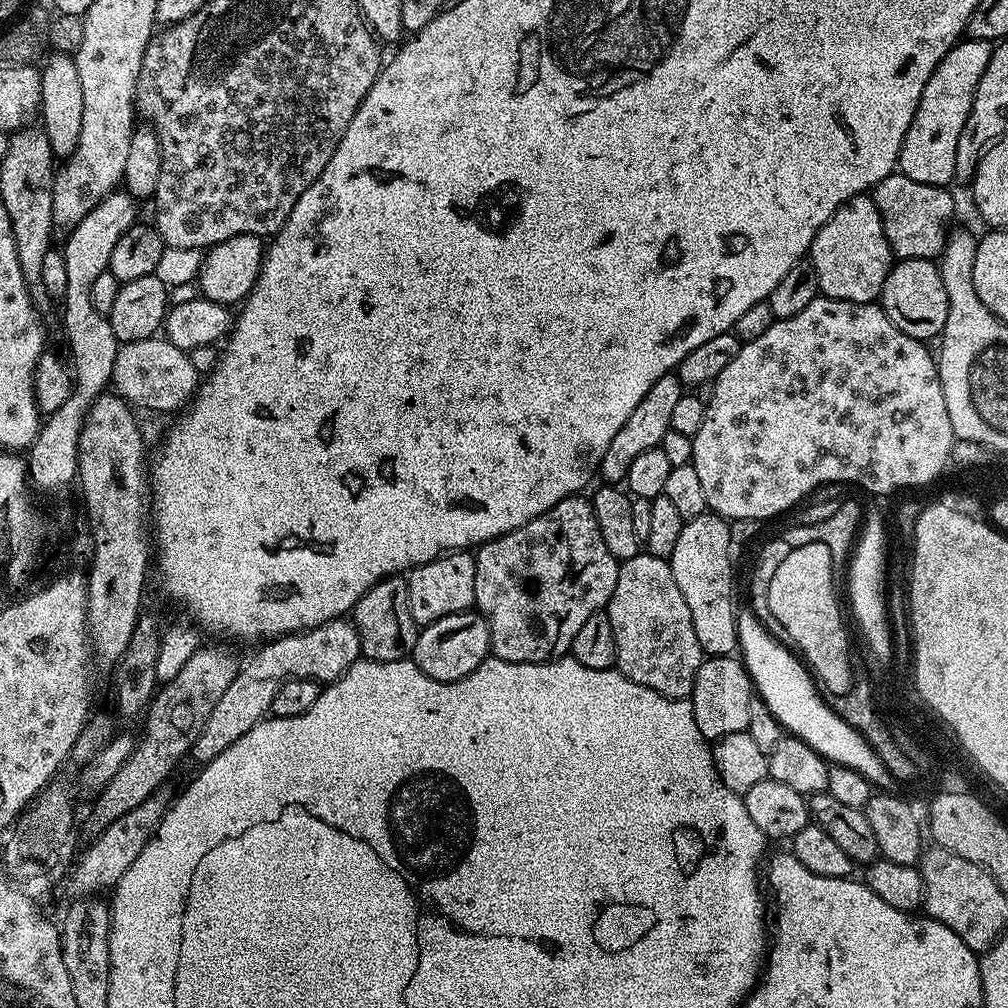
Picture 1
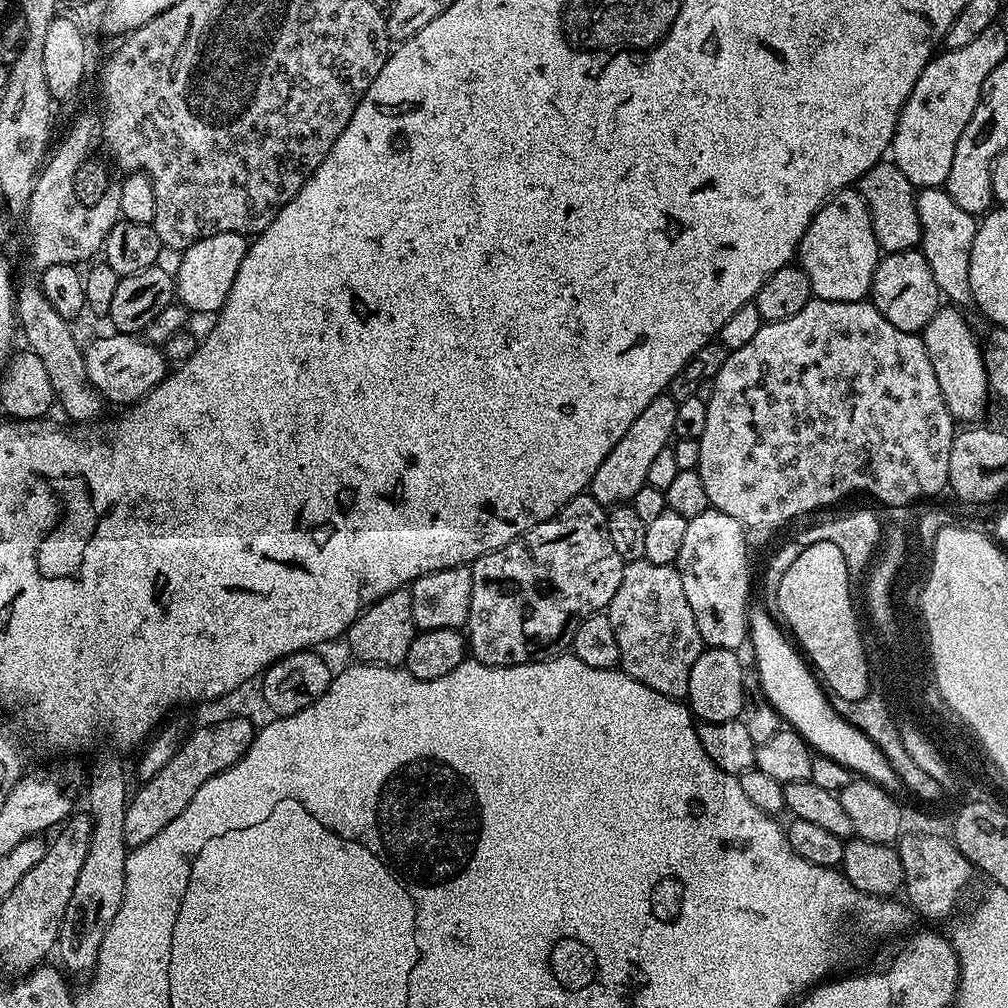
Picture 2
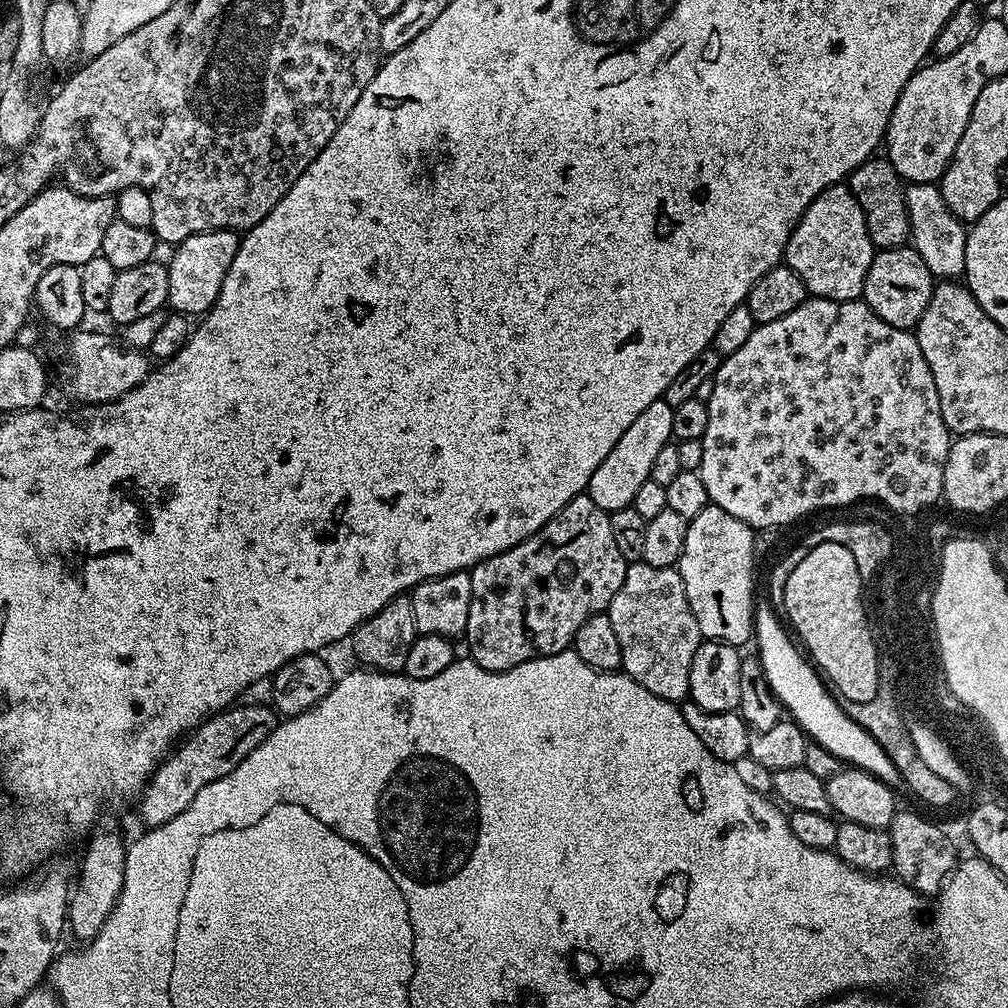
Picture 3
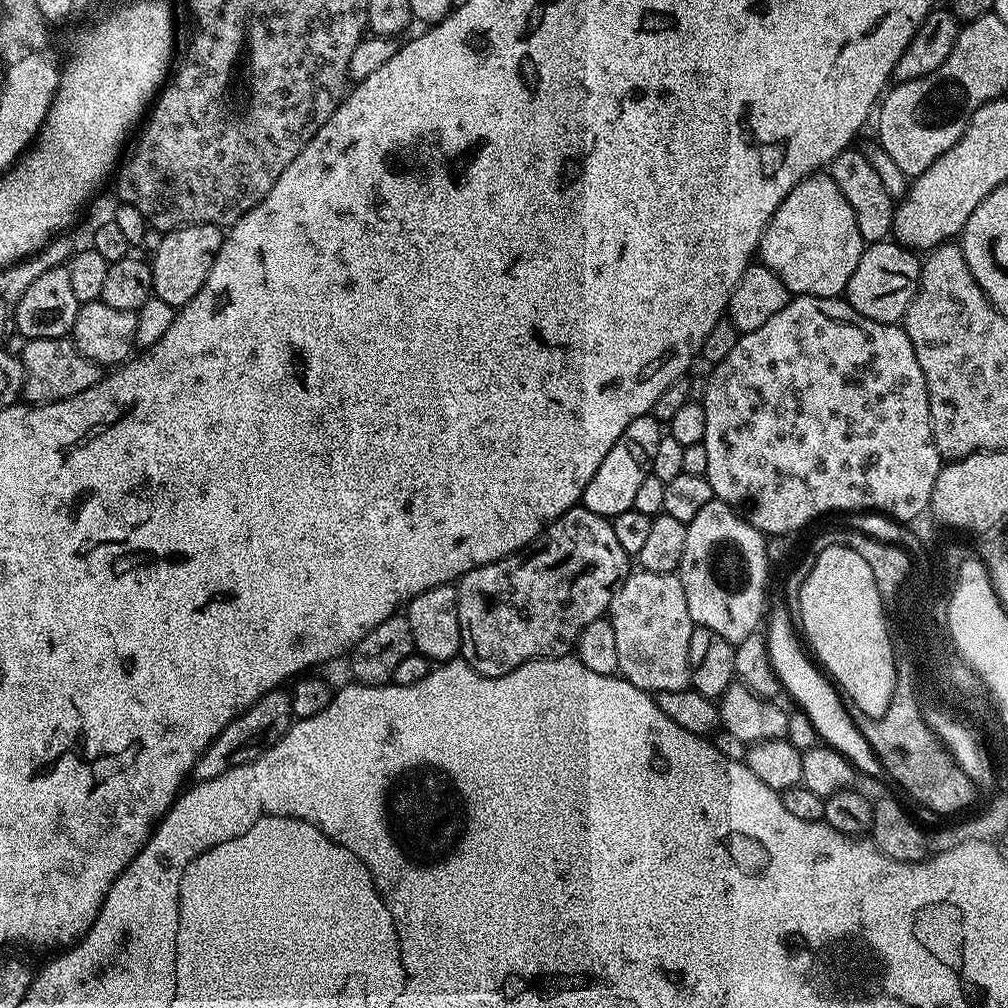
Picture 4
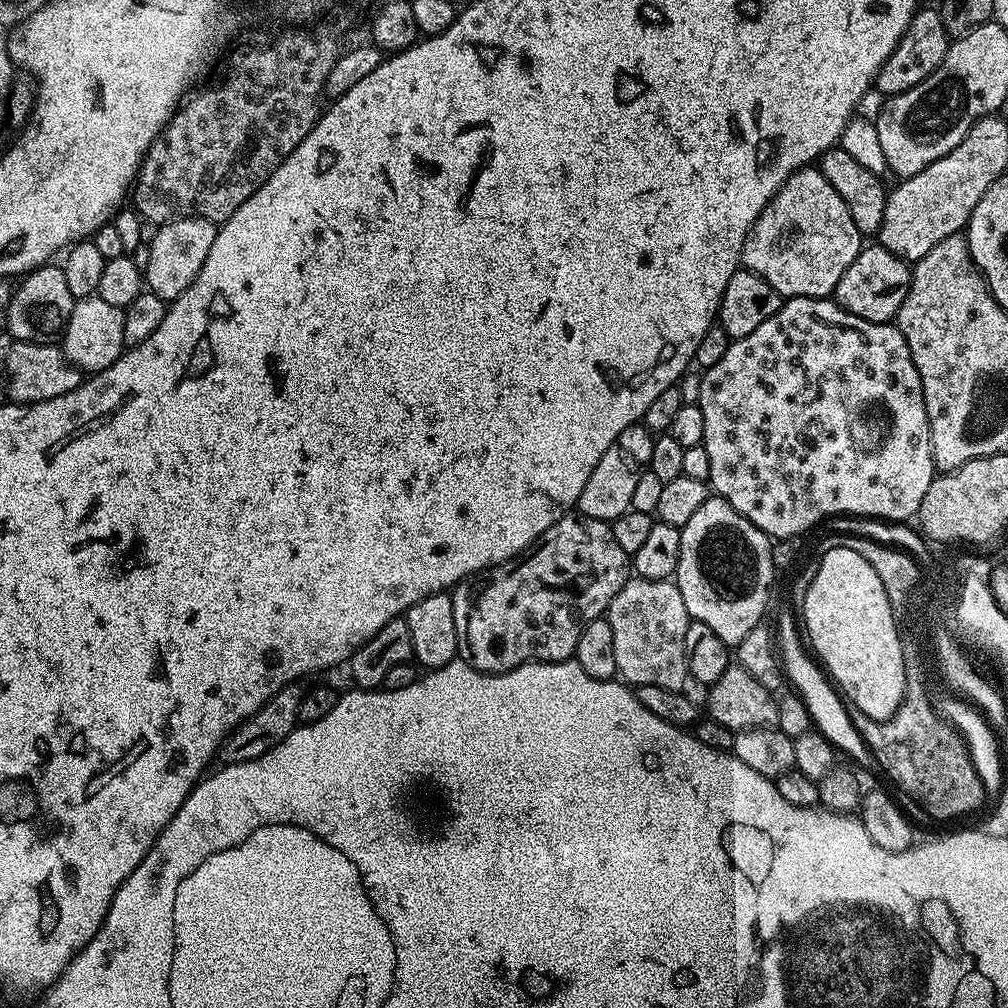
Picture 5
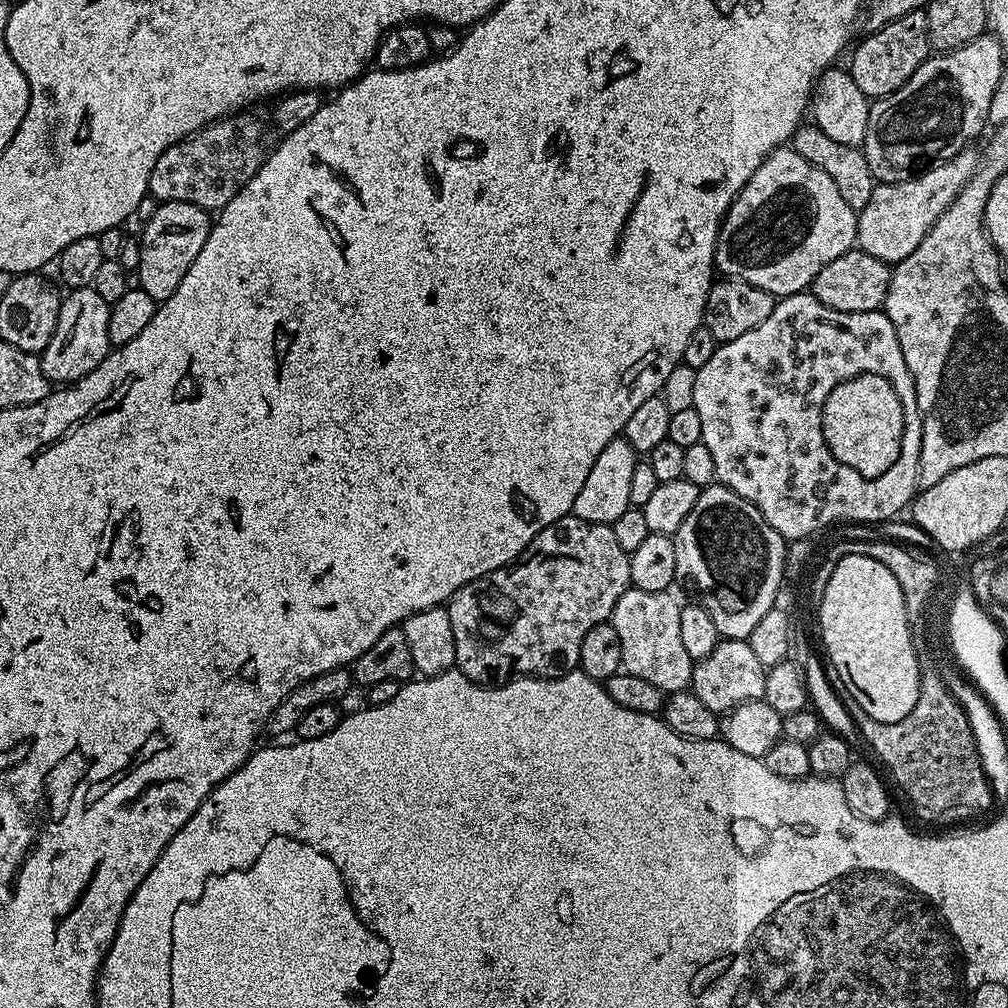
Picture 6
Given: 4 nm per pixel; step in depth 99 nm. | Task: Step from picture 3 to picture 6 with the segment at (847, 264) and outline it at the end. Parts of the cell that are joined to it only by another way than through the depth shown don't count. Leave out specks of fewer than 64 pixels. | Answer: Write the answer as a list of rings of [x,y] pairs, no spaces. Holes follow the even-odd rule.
[[[791,146],[775,148],[758,170],[754,170],[746,186],[742,186],[720,224],[715,271],[724,278],[750,282],[750,286],[758,286],[758,290],[766,290],[777,298],[811,289],[812,280],[822,266],[830,266],[834,258],[842,258],[842,254],[853,251],[857,215],[846,206],[842,194],[838,194],[838,186],[834,186],[826,170],[818,170],[818,166],[806,162],[806,158]]]

